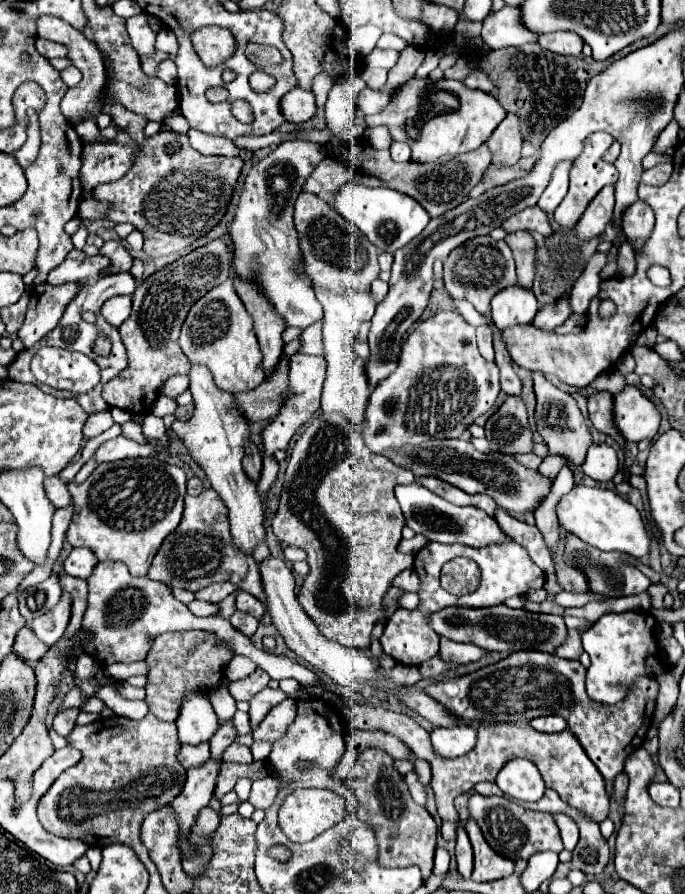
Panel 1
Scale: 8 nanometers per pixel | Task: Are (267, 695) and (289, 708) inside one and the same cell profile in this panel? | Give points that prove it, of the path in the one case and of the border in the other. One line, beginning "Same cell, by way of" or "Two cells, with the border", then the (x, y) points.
Two cells, with the border (252, 732), (256, 730), (258, 724), (274, 706), (277, 706), (280, 702), (287, 701), (287, 698)

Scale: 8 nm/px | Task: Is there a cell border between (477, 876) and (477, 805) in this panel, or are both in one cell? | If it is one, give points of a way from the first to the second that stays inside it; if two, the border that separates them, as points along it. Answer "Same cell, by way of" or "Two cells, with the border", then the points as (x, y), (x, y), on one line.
Two cells, with the border (471, 817), (480, 827), (490, 848), (500, 856), (515, 861)

